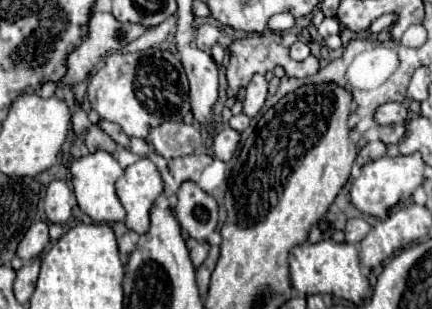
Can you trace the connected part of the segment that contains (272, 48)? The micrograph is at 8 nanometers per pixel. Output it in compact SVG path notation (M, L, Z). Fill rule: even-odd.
M277 31L253 35L253 37L245 37L245 39L235 39L229 45L229 53L231 53L231 61L227 67L227 81L229 81L227 95L229 97L233 97L241 87L245 87L255 73L265 75L267 71L275 69L277 65L281 65L287 71L287 75L291 75L291 77L309 77L309 75L317 73L317 69L319 69L319 59L313 55L309 55L305 61L293 61L289 57L289 49L281 43L281 33L277 33Z

